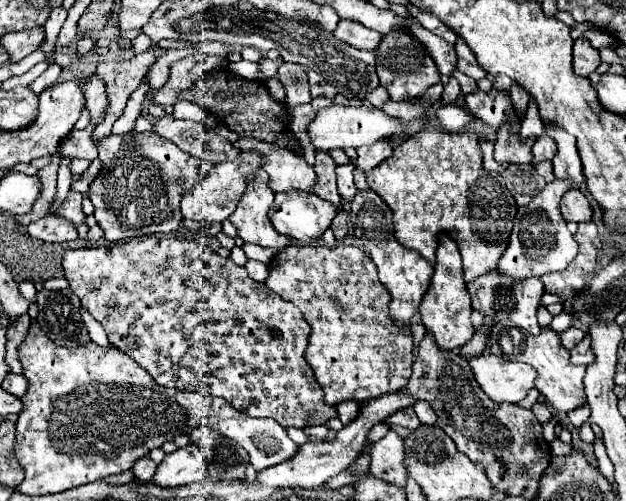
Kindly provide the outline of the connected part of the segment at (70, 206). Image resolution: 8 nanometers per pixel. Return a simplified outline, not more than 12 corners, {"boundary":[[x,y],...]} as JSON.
{"boundary":[[71,190],[57,216],[75,226],[85,224],[81,192]]}

